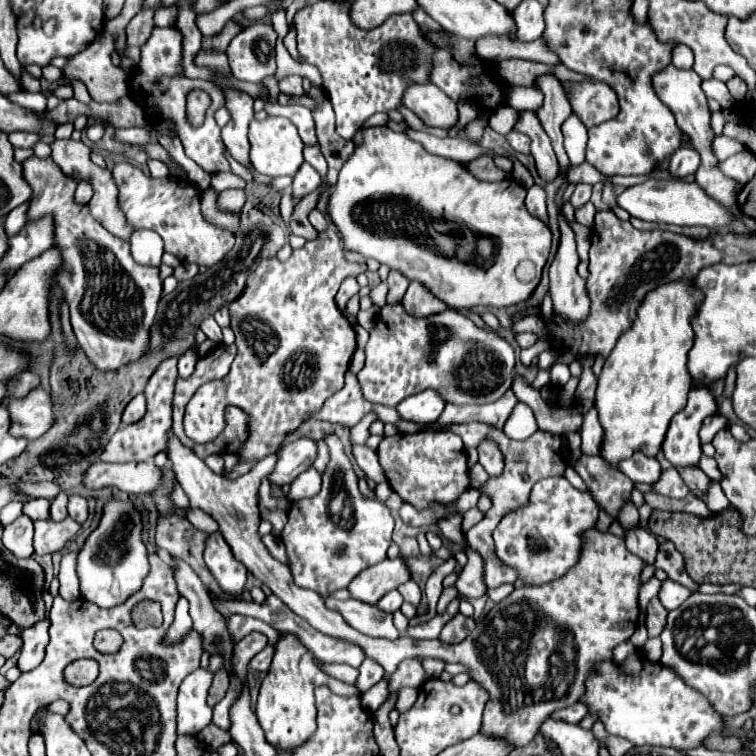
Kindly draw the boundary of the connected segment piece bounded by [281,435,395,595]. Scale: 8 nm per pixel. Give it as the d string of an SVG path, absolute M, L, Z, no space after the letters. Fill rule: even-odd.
M327 435L325 443L331 459L323 473L323 487L315 497L291 503L289 521L281 533L295 585L313 589L319 595L331 595L337 589L347 589L359 571L383 561L395 527L395 519L389 509L359 491L359 479L339 437Z

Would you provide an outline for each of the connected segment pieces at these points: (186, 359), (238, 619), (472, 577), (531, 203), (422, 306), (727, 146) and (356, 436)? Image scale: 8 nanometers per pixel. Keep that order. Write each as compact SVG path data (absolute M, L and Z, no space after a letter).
M189 347L181 357L179 357L179 377L189 377L195 371L195 363L197 363L197 347Z
M232 615L228 619L228 629L234 643L238 643L243 637L253 631L258 631L269 637L271 645L275 645L281 639L281 635L269 624L243 615Z
M465 547L465 553L469 557L469 561L463 567L463 573L457 579L455 587L457 587L459 595L469 597L469 599L479 599L487 591L487 587L483 583L483 559L475 551L471 551L469 547Z
M539 185L527 187L527 197L525 197L525 207L531 215L539 217L541 221L547 223L547 209L545 209L545 191Z
M413 281L401 301L403 309L409 315L415 317L427 317L427 315L437 315L439 311L445 311L447 305L439 299L435 299L435 295L431 295L431 291L427 291L427 287L423 287L421 283Z
M719 135L719 137L713 139L713 151L715 151L715 157L719 161L725 161L727 157L731 157L735 153L745 151L745 147L739 141L735 141L735 139L729 139L725 135Z
M369 413L363 421L359 421L353 429L351 429L351 443L355 445L365 445L367 437L369 437L369 425L375 421L375 413Z

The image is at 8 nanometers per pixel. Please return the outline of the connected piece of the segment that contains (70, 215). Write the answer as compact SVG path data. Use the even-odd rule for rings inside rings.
M29 157L23 161L23 177L33 189L33 199L29 205L29 221L43 217L45 213L53 215L55 221L55 245L63 255L63 271L59 271L59 285L63 287L65 301L69 303L73 333L91 359L91 363L101 371L115 371L121 365L139 359L149 347L149 327L155 319L157 303L161 299L161 279L157 267L145 267L133 261L129 243L111 235L107 229L99 227L99 223L91 217L89 209L77 205L73 201L73 191L77 187L77 179L65 175L61 167L51 157Z

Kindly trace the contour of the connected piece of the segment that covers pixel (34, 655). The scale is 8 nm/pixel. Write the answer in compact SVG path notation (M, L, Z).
M39 621L33 627L25 629L21 639L23 639L23 647L21 647L21 655L17 661L17 667L21 673L35 669L45 655L45 647L49 643L49 633L47 633L47 621Z

